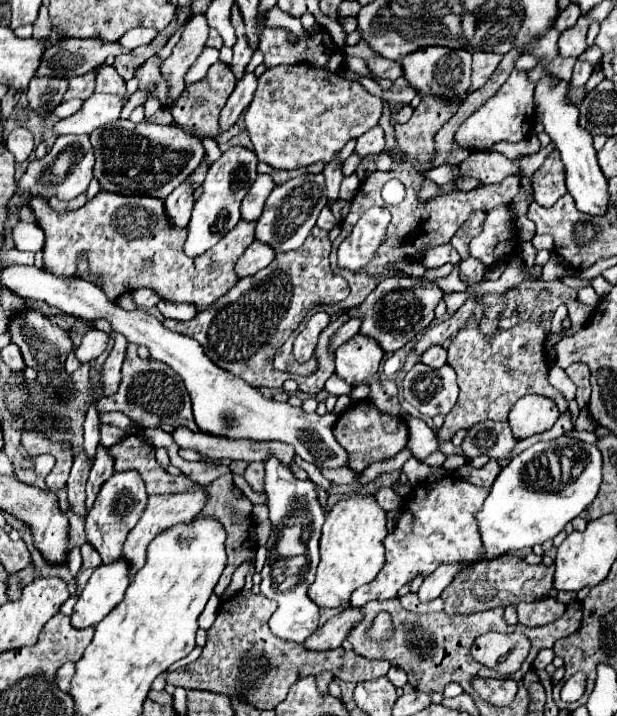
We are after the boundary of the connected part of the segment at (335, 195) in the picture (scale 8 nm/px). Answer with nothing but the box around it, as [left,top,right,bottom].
[323,161,341,203]

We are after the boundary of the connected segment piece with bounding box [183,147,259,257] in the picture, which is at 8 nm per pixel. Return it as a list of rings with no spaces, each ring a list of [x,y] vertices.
[[[233,147],[227,153],[223,153],[221,159],[209,167],[207,177],[203,181],[203,191],[195,199],[195,205],[191,211],[191,221],[187,225],[187,241],[183,245],[183,251],[189,257],[203,255],[227,231],[231,231],[241,221],[239,205],[241,205],[243,197],[247,195],[247,191],[251,189],[253,181],[257,179],[257,171],[255,171],[257,163],[259,163],[259,159],[253,151],[247,151],[245,147]]]

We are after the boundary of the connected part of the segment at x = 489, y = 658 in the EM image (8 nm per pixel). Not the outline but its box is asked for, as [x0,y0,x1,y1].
[473,633,531,677]

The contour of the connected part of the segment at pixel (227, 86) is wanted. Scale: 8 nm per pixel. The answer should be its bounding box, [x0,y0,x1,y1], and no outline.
[171,63,235,137]

